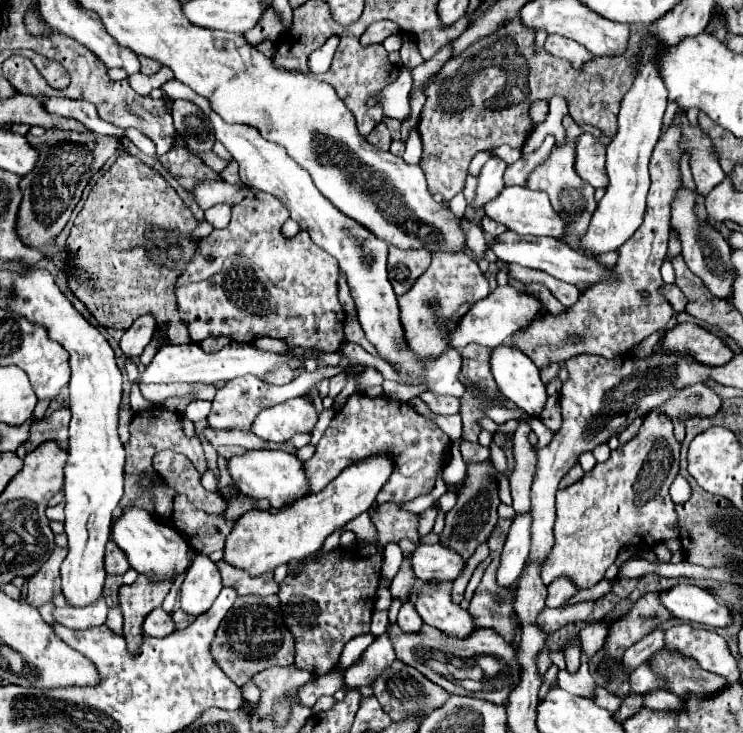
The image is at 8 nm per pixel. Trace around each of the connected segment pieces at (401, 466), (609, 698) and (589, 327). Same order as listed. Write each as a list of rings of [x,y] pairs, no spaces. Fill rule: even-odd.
[[[352,394],[346,406],[336,412],[330,426],[326,428],[316,446],[316,454],[306,462],[306,476],[312,484],[312,492],[318,492],[328,482],[332,482],[344,470],[344,466],[352,464],[352,460],[364,460],[372,454],[390,452],[396,458],[396,470],[392,472],[392,478],[386,482],[384,490],[380,490],[378,504],[404,504],[432,492],[436,472],[442,466],[448,446],[450,438],[436,426],[436,422],[418,414],[408,402],[388,396],[370,398]]]
[[[596,688],[596,698],[594,698],[594,700],[598,702],[598,706],[600,706],[600,708],[610,710],[612,714],[614,714],[614,712],[618,712],[618,710],[620,710],[620,704],[622,704],[622,698],[618,698],[618,696],[614,696],[614,694],[606,692],[604,688]]]
[[[680,130],[662,132],[650,158],[652,184],[648,192],[644,222],[636,234],[618,250],[616,270],[620,270],[622,282],[616,282],[616,286],[594,286],[592,290],[586,290],[580,300],[566,308],[566,312],[560,316],[544,314],[540,320],[534,320],[522,334],[512,338],[510,346],[522,350],[540,370],[550,364],[570,360],[578,354],[596,354],[608,360],[624,356],[630,346],[664,328],[672,318],[674,310],[664,294],[660,294],[664,284],[660,266],[666,258],[670,238],[668,206],[672,204],[676,186],[680,186],[680,150],[676,150],[676,138],[680,138]]]

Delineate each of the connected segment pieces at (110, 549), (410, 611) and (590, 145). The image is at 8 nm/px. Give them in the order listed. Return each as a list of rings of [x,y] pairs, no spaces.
[[[108,542],[106,546],[106,556],[104,556],[104,566],[106,566],[106,574],[124,574],[130,564],[128,564],[128,558],[126,554],[116,546],[116,542]]]
[[[402,604],[402,608],[400,608],[400,614],[398,614],[398,622],[396,622],[398,626],[400,626],[400,630],[402,632],[406,632],[406,634],[414,634],[414,632],[420,632],[420,628],[422,628],[422,618],[420,618],[420,614],[416,612],[416,608],[412,606],[412,604]]]
[[[582,134],[576,146],[576,172],[582,180],[590,182],[594,188],[608,186],[608,174],[604,168],[606,144],[592,134]]]

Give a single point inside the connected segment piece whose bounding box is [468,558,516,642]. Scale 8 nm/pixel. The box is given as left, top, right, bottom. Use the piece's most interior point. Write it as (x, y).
(489, 614)

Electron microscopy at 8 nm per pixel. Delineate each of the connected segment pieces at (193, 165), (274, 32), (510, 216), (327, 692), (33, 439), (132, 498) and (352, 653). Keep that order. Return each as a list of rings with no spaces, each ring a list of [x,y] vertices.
[[[178,138],[176,150],[170,150],[168,154],[164,154],[160,158],[160,164],[166,166],[166,170],[190,194],[192,194],[196,182],[200,182],[204,178],[220,180],[220,176],[216,172],[212,172],[208,166],[204,166],[204,162],[200,162],[200,158],[194,158],[192,154],[188,154],[188,150],[184,148],[184,140],[182,138]]]
[[[268,8],[266,14],[264,14],[264,18],[260,20],[260,26],[252,28],[252,32],[248,30],[246,38],[248,38],[250,42],[254,42],[254,46],[256,46],[258,42],[262,42],[262,40],[266,40],[266,38],[278,40],[282,32],[284,32],[284,26],[282,26],[280,14],[278,14],[274,8]]]
[[[508,186],[502,190],[502,194],[484,208],[484,212],[504,224],[508,230],[516,232],[516,234],[532,234],[532,236],[552,236],[552,238],[558,238],[562,240],[564,234],[566,234],[566,228],[564,228],[564,222],[560,218],[560,214],[554,212],[554,208],[550,206],[550,200],[548,200],[548,194],[544,192],[532,192],[524,186]]]
[[[330,670],[324,676],[312,676],[304,686],[300,686],[300,690],[296,692],[294,698],[302,706],[310,706],[312,708],[320,696],[332,696],[342,686],[344,686],[342,674],[336,672],[336,670]]]
[[[68,408],[56,410],[50,416],[42,418],[40,422],[32,424],[30,430],[30,438],[28,442],[24,442],[18,448],[18,456],[24,458],[28,452],[36,450],[36,446],[44,444],[44,442],[58,442],[64,450],[68,450],[68,422],[70,422],[72,414]]]
[[[150,408],[150,410],[144,410],[144,412],[138,412],[130,424],[130,440],[128,444],[124,446],[126,448],[126,466],[124,466],[124,496],[122,496],[122,502],[120,502],[120,508],[124,506],[140,506],[144,508],[146,512],[154,514],[154,506],[152,506],[152,500],[144,500],[140,498],[140,486],[138,486],[138,480],[140,480],[140,474],[148,472],[152,476],[156,476],[156,472],[152,470],[152,458],[154,454],[158,454],[160,450],[176,450],[180,454],[184,454],[194,466],[196,470],[200,470],[200,474],[204,474],[208,470],[206,466],[206,458],[204,458],[204,450],[202,450],[202,444],[198,440],[198,436],[194,438],[188,438],[184,432],[182,432],[182,426],[180,426],[180,414],[176,412],[170,412],[166,408]]]
[[[372,632],[362,634],[362,636],[356,636],[352,642],[346,644],[346,648],[344,648],[344,652],[342,652],[342,658],[340,658],[340,662],[338,662],[336,668],[338,668],[340,672],[344,672],[346,668],[350,668],[374,640],[376,640],[376,636],[374,636]]]

